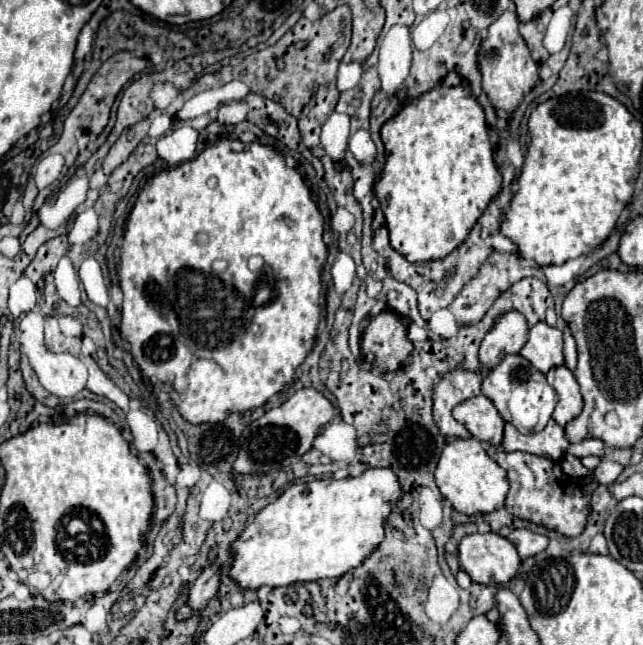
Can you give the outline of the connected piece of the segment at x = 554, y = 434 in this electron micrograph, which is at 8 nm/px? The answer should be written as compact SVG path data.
M549 420L549 424L535 434L521 434L515 426L505 424L505 434L503 434L503 442L501 448L505 452L529 452L535 456L545 456L549 460L563 460L565 452L567 452L569 442L565 440L565 432L563 428L555 422Z

